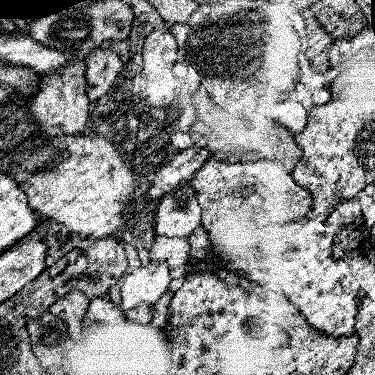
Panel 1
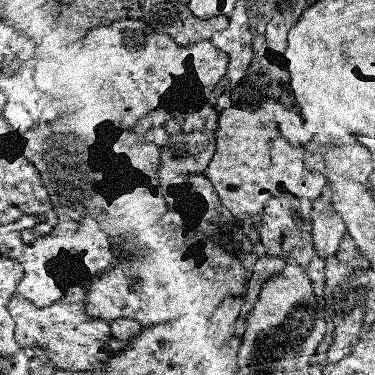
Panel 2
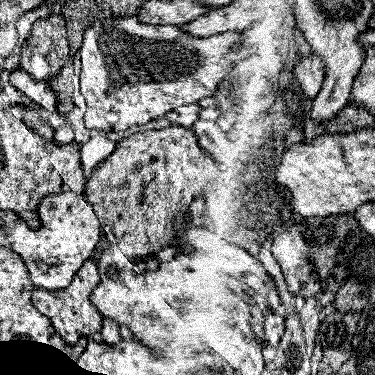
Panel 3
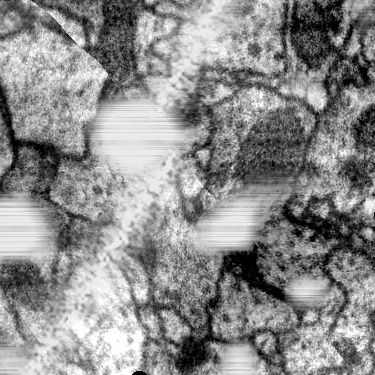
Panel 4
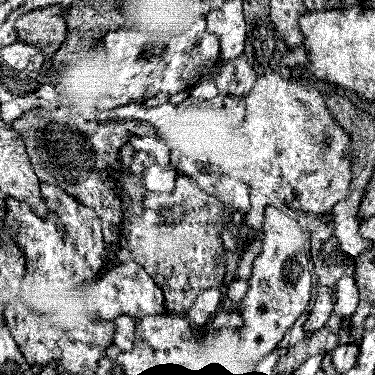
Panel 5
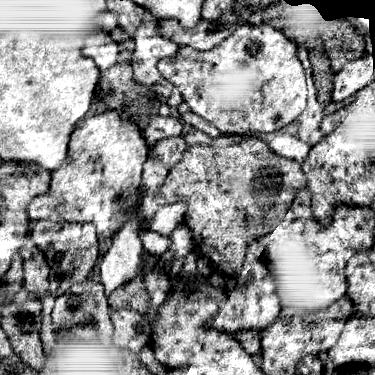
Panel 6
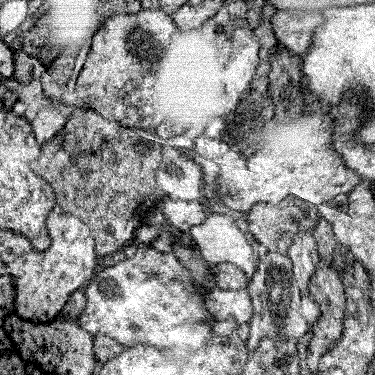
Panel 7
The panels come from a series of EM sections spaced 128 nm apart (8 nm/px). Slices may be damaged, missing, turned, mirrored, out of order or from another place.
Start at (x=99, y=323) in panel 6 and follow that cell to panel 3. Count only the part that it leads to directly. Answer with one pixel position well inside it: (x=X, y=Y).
(x=291, y=364)

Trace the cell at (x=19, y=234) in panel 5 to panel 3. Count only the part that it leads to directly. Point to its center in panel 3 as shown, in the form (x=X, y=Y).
(x=52, y=254)

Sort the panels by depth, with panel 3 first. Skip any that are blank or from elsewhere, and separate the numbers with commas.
3, 1, 7, 6, 2, 4, 5

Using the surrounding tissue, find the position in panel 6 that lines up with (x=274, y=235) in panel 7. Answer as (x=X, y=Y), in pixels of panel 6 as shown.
(x=75, y=269)

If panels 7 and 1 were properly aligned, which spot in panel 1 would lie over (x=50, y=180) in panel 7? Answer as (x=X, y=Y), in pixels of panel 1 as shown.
(x=291, y=158)

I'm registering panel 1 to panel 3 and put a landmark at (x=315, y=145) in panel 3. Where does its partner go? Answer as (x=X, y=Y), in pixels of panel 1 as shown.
(x=71, y=143)

